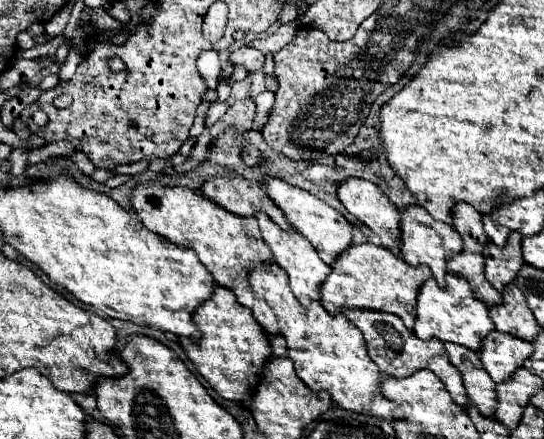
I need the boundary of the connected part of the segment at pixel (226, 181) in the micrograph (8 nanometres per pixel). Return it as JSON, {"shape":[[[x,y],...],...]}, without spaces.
{"shape":[[[234,173],[206,181],[202,185],[202,195],[238,217],[256,217],[256,213],[264,211],[280,229],[288,233],[292,231],[292,225],[274,205],[274,201],[266,195],[266,191],[256,183],[238,179],[238,175]]]}

